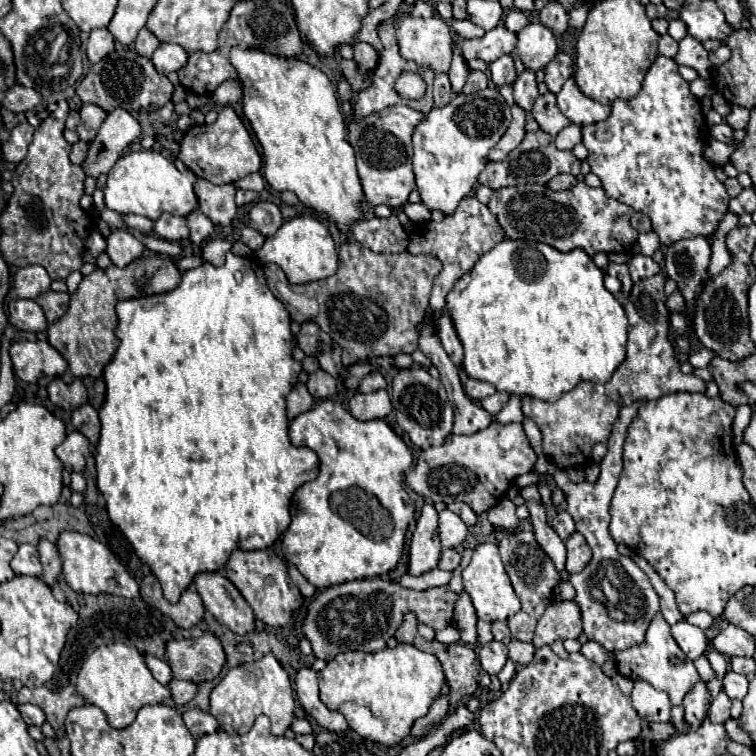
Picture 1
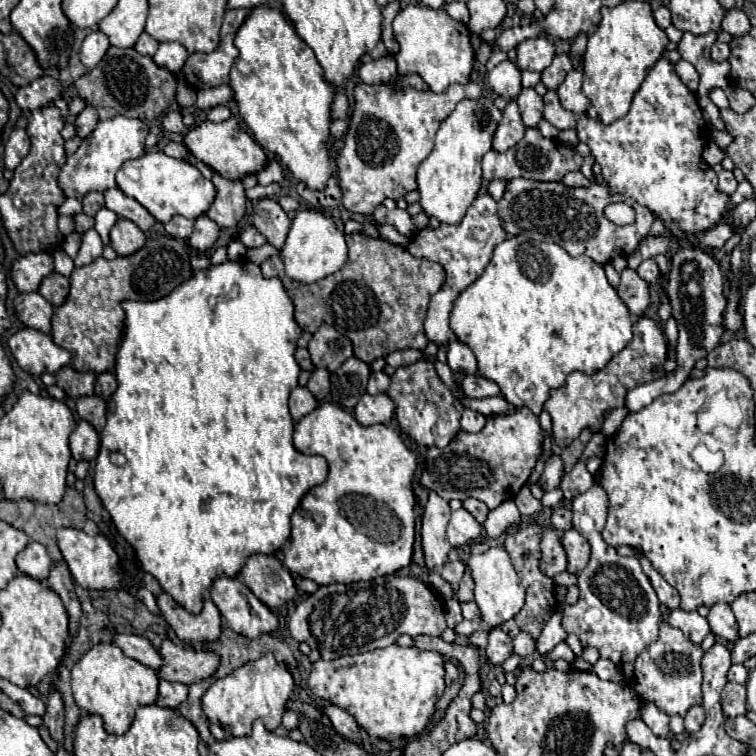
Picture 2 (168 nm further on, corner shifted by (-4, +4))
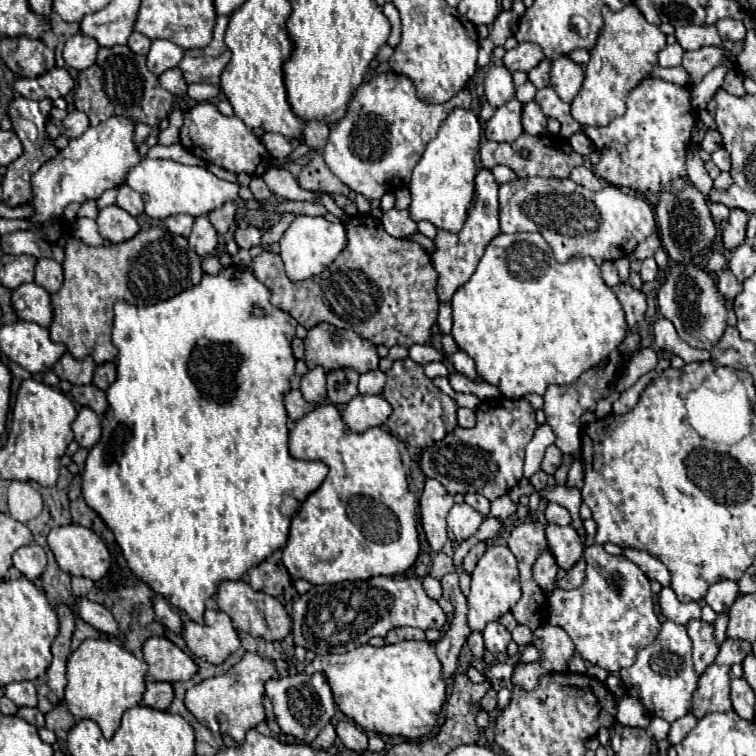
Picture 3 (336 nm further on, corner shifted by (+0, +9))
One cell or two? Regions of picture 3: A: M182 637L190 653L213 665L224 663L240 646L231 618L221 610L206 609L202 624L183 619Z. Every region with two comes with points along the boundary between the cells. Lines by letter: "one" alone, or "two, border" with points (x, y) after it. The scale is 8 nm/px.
A: one

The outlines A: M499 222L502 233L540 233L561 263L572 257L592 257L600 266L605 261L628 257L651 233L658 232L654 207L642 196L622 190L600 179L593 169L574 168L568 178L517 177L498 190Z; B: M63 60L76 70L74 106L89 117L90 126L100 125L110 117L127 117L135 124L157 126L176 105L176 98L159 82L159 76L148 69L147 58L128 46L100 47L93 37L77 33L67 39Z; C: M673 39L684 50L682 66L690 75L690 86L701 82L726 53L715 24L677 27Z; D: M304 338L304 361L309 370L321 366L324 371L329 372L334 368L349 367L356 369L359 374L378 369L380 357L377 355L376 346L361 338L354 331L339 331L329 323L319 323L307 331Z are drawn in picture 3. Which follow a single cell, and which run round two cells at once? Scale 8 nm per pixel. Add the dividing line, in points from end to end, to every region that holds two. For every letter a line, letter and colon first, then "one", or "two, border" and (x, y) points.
A: two, border (568, 178), (593, 191), (602, 188), (606, 183)
B: two, border (100, 47), (93, 63), (77, 73)
C: two, border (723, 48), (716, 45), (703, 45), (695, 50), (686, 50), (684, 52)
D: one

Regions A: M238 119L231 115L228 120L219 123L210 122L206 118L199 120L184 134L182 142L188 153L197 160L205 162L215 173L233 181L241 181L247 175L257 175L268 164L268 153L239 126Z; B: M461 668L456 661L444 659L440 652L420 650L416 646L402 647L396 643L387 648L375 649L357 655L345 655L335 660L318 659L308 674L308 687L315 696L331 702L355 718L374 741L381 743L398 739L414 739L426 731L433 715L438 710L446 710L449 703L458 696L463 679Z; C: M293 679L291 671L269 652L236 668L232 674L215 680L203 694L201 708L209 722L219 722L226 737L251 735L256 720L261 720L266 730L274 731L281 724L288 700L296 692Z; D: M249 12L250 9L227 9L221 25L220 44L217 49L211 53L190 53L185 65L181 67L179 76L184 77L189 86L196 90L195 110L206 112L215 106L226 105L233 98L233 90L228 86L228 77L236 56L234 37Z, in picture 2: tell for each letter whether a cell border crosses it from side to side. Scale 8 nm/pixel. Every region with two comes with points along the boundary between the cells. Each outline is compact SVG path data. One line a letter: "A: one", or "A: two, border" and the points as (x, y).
A: one
B: two, border (446, 659), (443, 664), (445, 686), (443, 693), (435, 704), (436, 710)
C: one
D: two, border (227, 85), (221, 84), (196, 91)

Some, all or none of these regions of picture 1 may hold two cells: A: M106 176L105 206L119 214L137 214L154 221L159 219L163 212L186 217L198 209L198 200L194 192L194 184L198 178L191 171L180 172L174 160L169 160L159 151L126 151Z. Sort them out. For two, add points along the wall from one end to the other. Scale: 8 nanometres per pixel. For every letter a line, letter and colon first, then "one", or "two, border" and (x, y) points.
A: one

